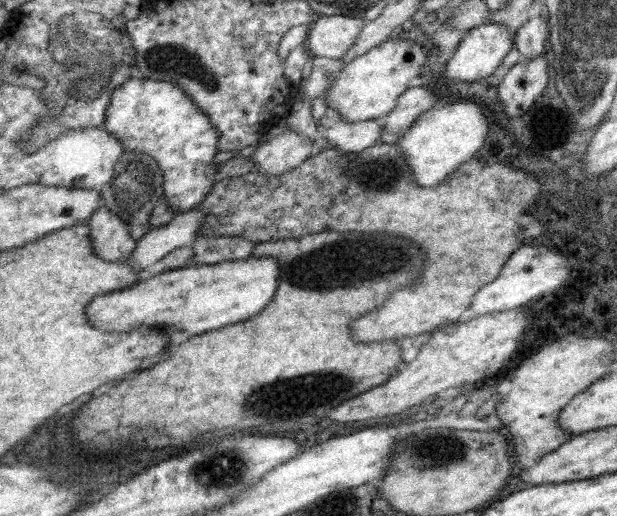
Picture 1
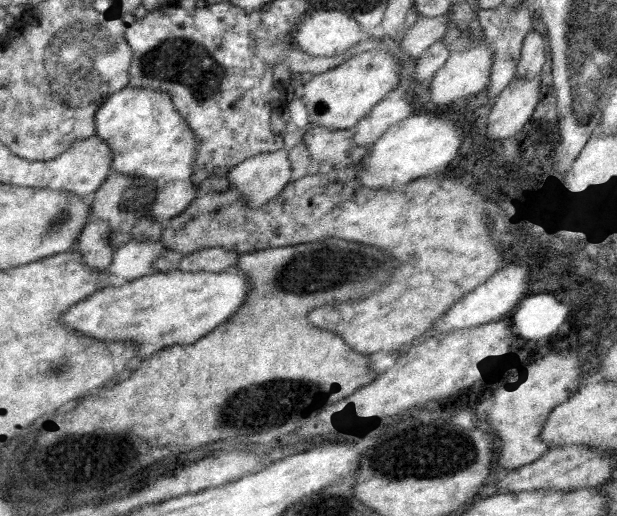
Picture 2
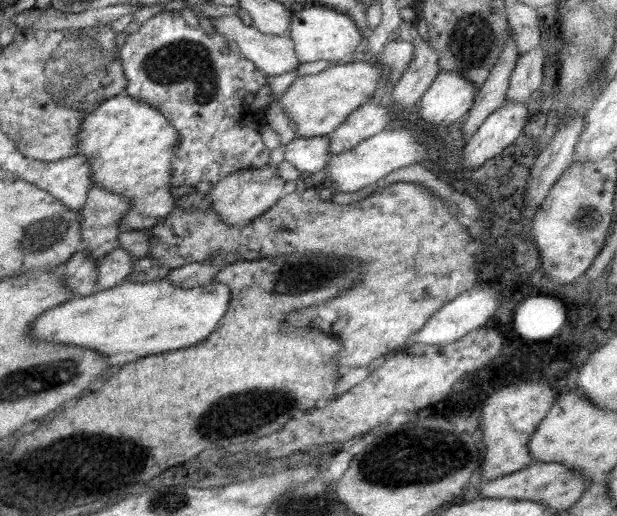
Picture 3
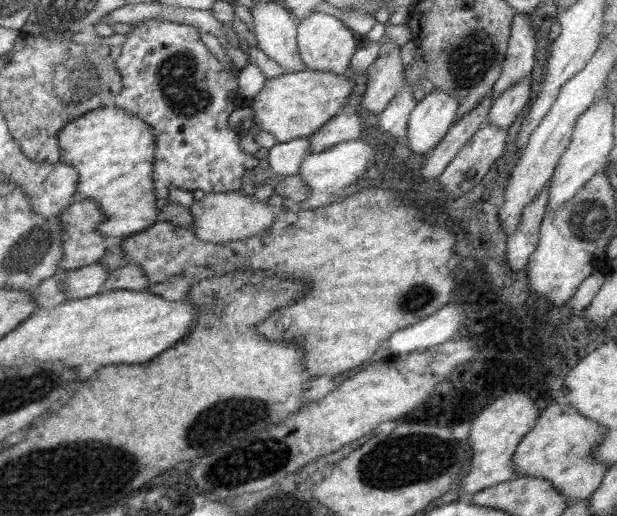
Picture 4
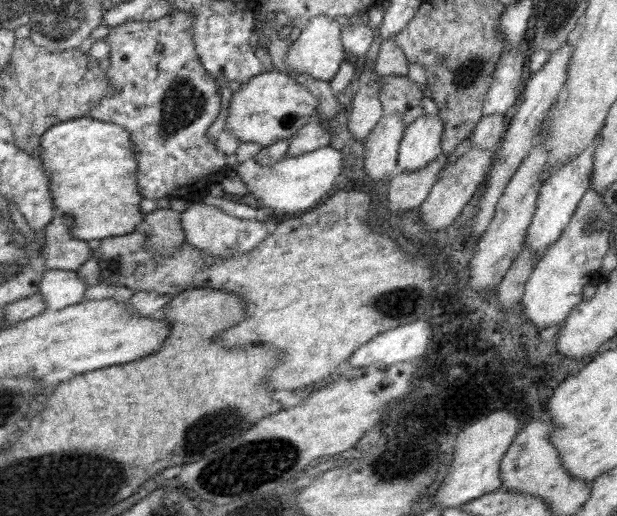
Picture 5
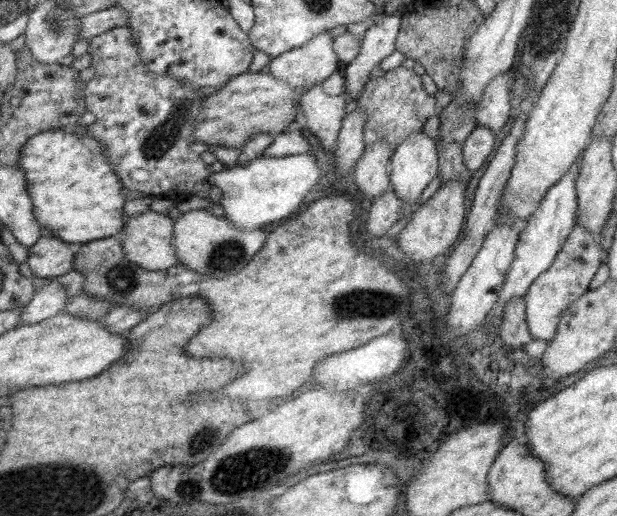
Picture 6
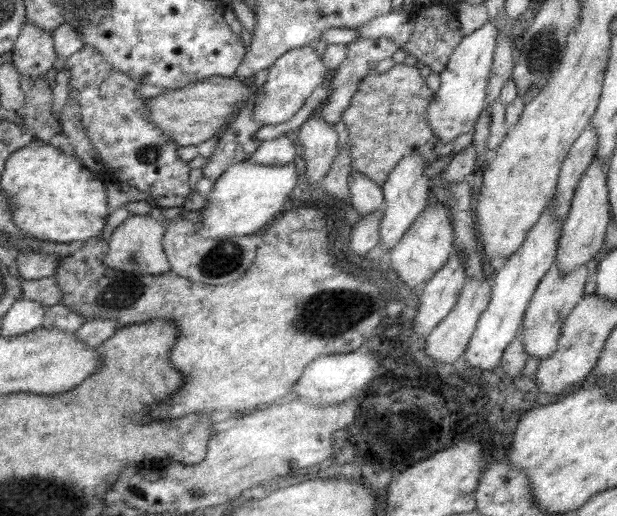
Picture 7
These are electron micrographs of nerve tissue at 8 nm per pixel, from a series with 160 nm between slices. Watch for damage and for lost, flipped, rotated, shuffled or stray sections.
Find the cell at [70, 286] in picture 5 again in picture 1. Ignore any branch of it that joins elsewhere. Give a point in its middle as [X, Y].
[160, 241]

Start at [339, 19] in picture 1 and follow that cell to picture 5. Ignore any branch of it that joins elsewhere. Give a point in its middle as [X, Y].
[317, 53]

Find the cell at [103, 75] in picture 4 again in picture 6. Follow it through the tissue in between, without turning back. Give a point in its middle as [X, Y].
[43, 98]

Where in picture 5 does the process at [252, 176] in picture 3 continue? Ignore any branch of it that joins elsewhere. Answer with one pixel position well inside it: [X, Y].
[212, 231]

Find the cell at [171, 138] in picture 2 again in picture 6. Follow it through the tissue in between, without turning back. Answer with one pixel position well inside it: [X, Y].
[77, 194]

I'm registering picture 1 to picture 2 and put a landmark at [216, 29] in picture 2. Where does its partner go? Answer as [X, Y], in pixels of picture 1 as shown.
[216, 29]

